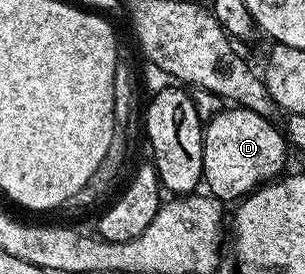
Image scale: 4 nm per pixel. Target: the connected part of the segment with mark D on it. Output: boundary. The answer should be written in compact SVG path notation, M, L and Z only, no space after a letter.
M237 105L223 109L206 123L202 183L207 194L223 201L236 201L247 196L253 189L275 180L285 170L286 139L281 128L279 131L274 124L276 123L271 118L259 116L258 113Z

